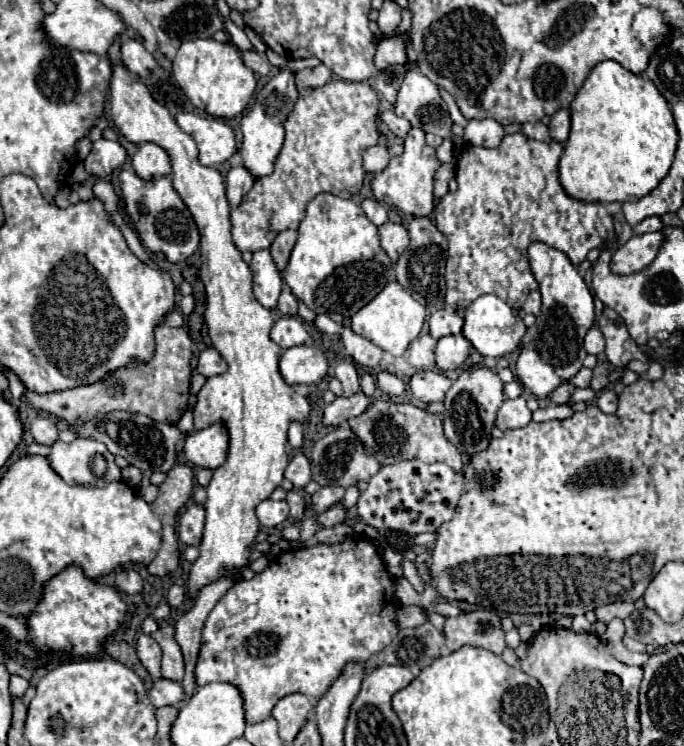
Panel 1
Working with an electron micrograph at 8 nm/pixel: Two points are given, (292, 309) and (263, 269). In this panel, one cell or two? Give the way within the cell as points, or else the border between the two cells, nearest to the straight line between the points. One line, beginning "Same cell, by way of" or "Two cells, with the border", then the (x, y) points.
Two cells, with the border (276, 312), (277, 301), (279, 295), (281, 294), (281, 291), (284, 288)

